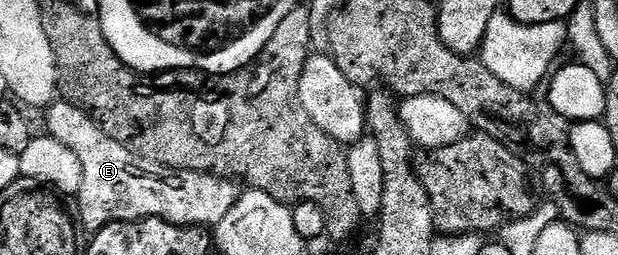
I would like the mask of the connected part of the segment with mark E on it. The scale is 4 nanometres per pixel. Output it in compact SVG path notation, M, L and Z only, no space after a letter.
M56 101L47 108L47 134L62 141L82 161L82 181L78 192L78 218L83 230L88 233L100 231L111 223L136 223L139 219L165 219L176 227L215 228L216 224L234 209L242 194L241 188L231 179L212 175L209 171L179 171L173 167L163 167L154 161L146 161L138 153L123 147L111 139L95 119L84 108L67 101Z

